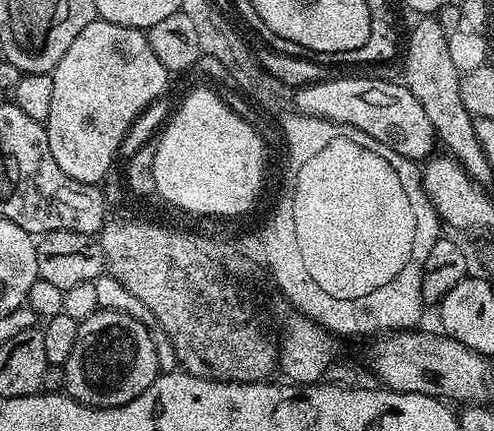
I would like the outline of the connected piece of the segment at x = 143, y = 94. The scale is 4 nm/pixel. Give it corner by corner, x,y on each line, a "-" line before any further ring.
101,19
88,23
52,74
52,111
44,124
60,171
89,185
102,183
126,132
169,81
172,75
156,59
143,30

